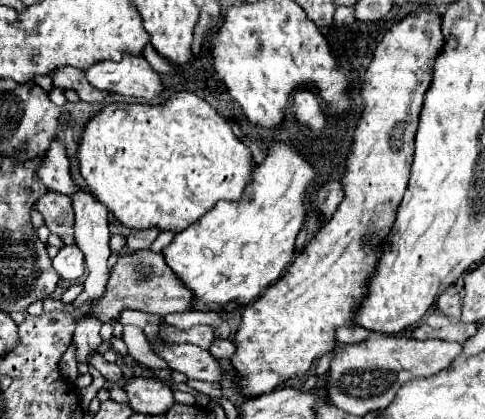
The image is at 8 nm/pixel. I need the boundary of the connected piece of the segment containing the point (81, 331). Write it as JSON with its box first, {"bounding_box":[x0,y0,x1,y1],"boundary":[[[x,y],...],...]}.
{"bounding_box":[73,317,103,363],"boundary":[[[81,317],[73,335],[73,343],[75,343],[75,359],[77,363],[87,363],[87,357],[91,351],[95,351],[103,341],[99,337],[99,329],[101,323],[93,317]]]}

